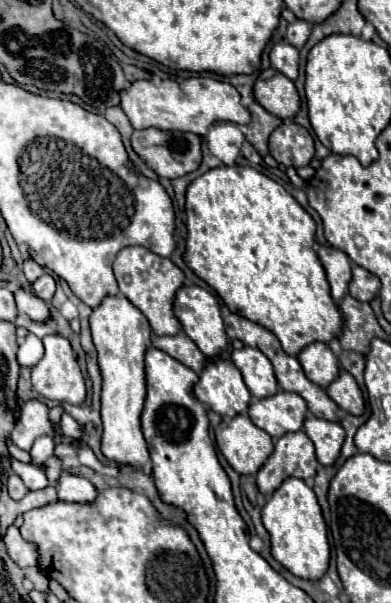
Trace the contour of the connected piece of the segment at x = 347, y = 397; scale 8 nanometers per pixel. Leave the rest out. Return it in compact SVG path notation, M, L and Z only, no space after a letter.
M341 370L339 378L335 382L331 382L327 386L327 394L331 396L331 400L345 412L349 414L355 414L355 416L361 416L365 412L365 400L363 400L363 392L361 388L357 386L355 378Z

